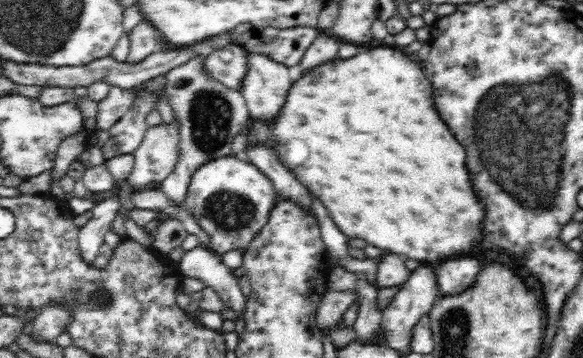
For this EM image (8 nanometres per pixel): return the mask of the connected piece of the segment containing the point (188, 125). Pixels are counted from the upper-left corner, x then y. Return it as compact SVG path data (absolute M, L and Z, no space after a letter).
M194 57L171 69L164 74L165 94L173 115L180 120L180 161L176 169L161 181L161 190L169 200L178 206L183 206L184 195L188 191L190 176L194 171L214 159L229 155L232 151L232 141L250 117L242 93L225 87L220 81L210 77L204 69L205 58Z

